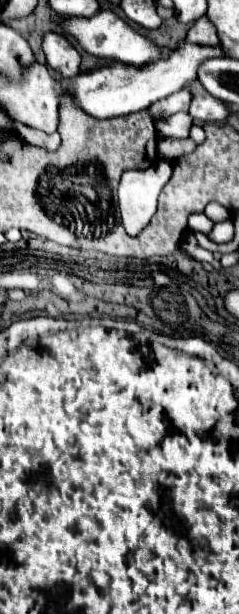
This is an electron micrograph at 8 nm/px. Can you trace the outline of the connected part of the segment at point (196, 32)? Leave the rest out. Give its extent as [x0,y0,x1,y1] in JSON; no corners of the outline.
[188,16,220,46]

